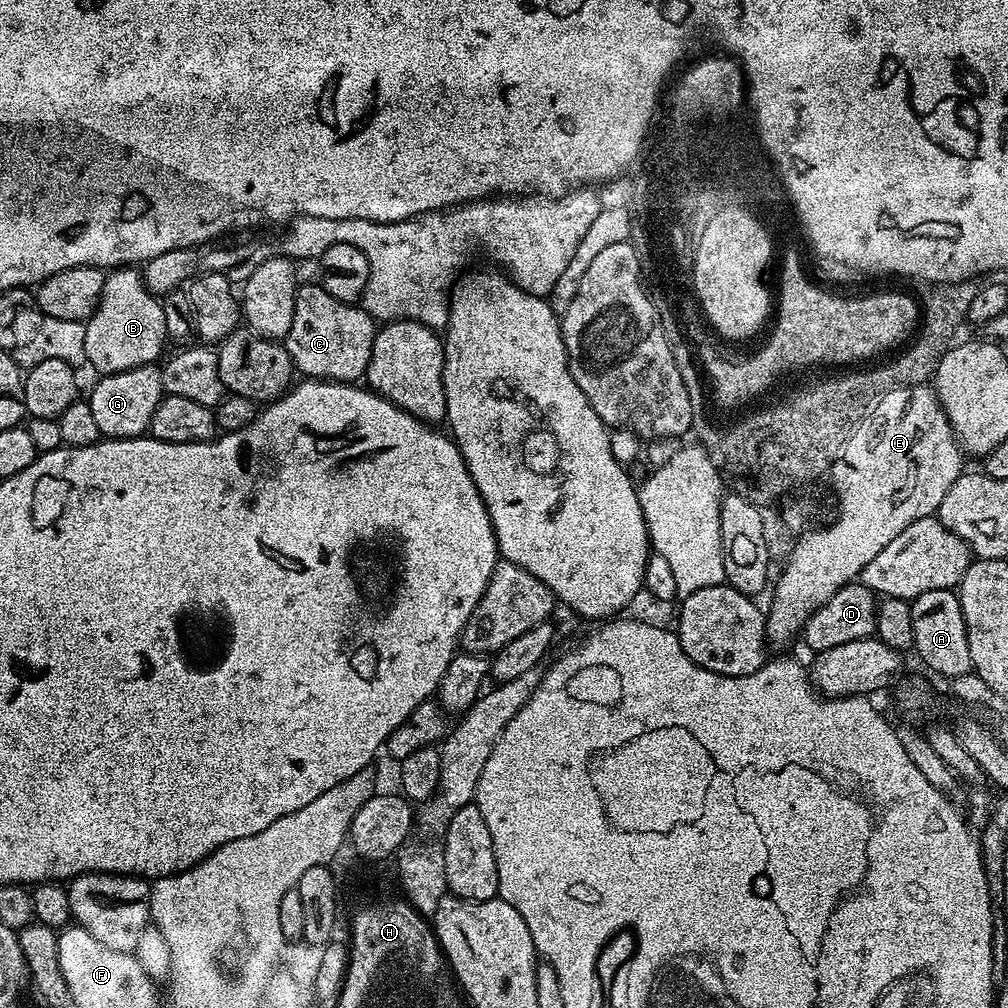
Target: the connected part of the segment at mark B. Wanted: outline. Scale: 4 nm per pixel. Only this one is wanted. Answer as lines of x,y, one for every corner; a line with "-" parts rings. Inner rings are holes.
130,266
113,269
105,277
103,292
95,308
96,313
86,320
84,329
86,330
86,361
97,368
97,373
125,372
143,364
156,364
161,359
160,351
164,348
164,342
169,339
166,316
161,301
154,293
147,290
143,275
137,269

